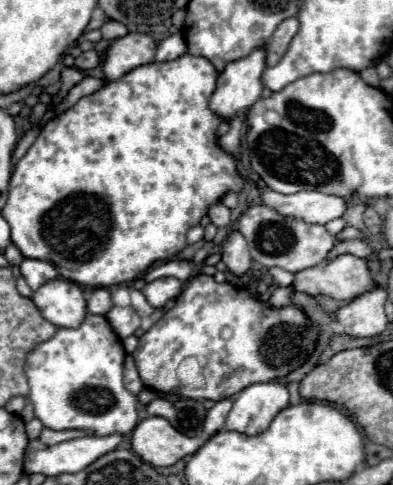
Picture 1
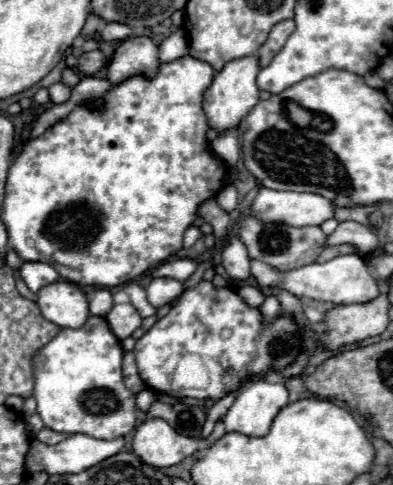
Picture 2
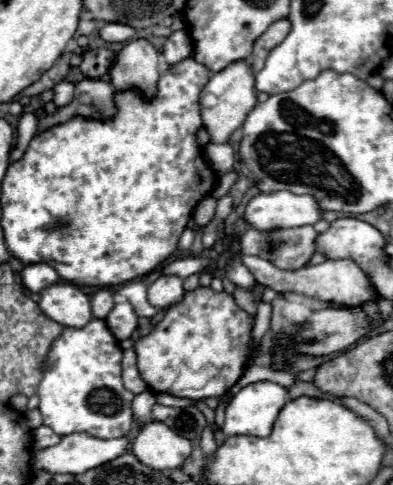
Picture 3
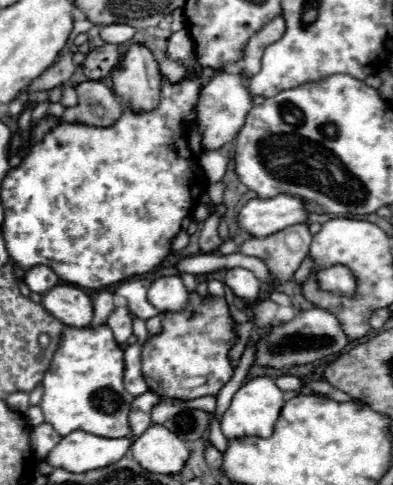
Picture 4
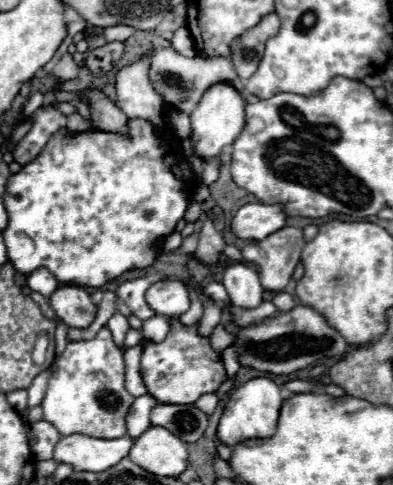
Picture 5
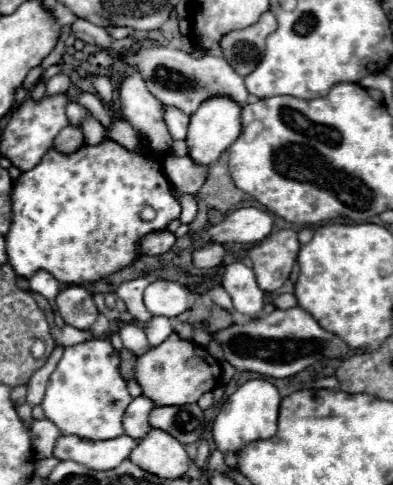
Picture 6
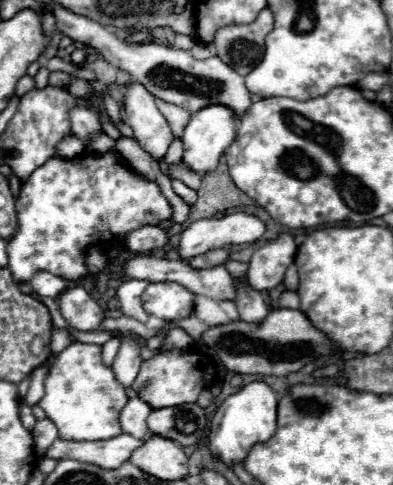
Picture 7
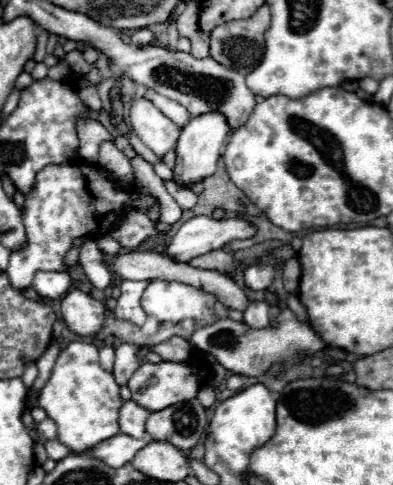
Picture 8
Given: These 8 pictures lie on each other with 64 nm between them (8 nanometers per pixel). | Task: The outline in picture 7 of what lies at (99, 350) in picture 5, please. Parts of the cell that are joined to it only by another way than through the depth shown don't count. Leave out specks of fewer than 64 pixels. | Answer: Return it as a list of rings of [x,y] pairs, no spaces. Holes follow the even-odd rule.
[[[72,342],[62,350],[46,378],[46,392],[38,406],[46,412],[64,440],[106,440],[122,434],[118,416],[128,402],[126,388],[102,362],[102,346]]]

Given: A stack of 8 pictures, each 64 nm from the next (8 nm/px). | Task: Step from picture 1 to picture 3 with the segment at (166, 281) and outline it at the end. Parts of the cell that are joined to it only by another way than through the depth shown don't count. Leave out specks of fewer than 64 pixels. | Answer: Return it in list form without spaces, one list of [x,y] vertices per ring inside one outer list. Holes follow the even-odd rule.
[[[160,276],[148,286],[148,302],[156,308],[170,308],[180,302],[184,296],[182,278],[178,276]]]

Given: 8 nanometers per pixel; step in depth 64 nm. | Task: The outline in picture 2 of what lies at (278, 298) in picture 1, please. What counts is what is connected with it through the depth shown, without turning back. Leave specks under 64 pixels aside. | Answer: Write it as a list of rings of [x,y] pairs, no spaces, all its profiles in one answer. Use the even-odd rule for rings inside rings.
[[[272,294],[272,296],[268,296],[268,298],[264,300],[264,304],[260,306],[260,310],[262,310],[264,320],[272,320],[272,318],[276,318],[276,316],[280,314],[280,300]]]

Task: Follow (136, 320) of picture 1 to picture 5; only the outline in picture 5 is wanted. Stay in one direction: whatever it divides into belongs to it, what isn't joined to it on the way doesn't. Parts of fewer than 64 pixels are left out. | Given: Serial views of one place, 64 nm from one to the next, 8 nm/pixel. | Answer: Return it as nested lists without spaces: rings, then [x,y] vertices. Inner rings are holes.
[[[116,312],[110,320],[108,320],[108,324],[106,324],[108,328],[110,328],[110,332],[112,332],[112,338],[114,338],[114,342],[122,348],[124,346],[124,336],[126,336],[126,332],[130,330],[130,324],[128,324],[128,318],[126,316],[122,316],[120,312]]]

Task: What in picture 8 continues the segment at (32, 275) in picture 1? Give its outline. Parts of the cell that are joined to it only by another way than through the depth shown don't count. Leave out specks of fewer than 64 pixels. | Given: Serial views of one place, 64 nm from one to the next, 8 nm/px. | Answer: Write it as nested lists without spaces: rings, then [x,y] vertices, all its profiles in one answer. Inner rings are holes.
[[[36,272],[32,280],[32,288],[48,300],[62,298],[72,286],[72,278],[68,272]]]

